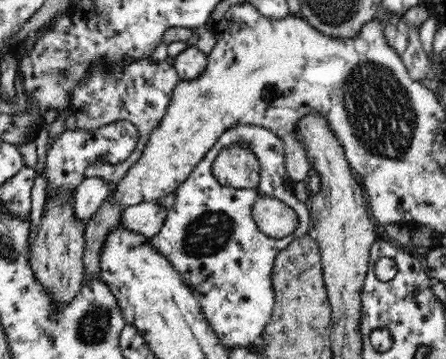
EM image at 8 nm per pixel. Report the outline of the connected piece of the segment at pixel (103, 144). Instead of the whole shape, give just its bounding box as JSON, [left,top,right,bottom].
[43,121,140,195]

